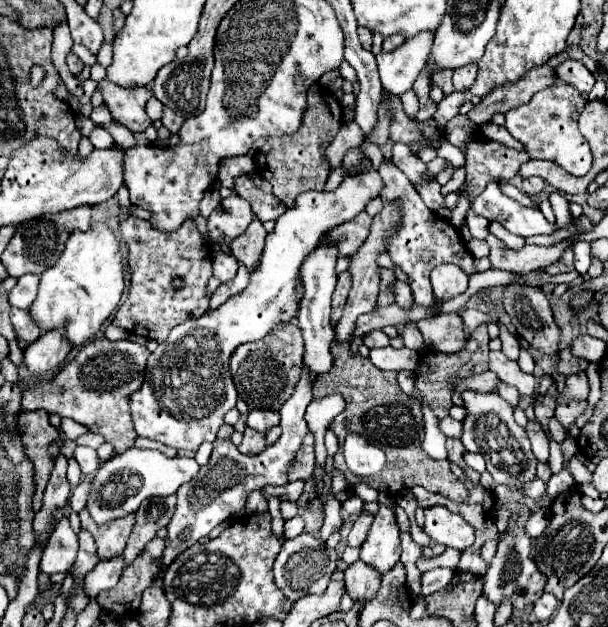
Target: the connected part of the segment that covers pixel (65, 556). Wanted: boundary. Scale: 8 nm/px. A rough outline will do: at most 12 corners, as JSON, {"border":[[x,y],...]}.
{"border":[[69,518],[53,530],[43,552],[45,574],[67,572],[79,544]]}

